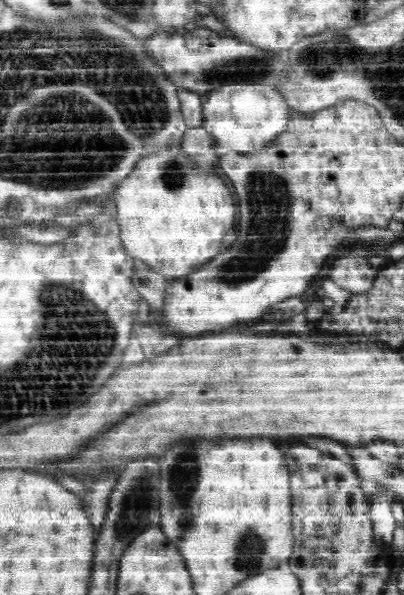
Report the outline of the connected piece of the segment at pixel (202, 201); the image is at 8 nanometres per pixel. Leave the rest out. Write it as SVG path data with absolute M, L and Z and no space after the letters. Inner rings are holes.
M178 145L174 147L174 151L170 149L148 155L140 159L136 169L126 179L122 179L112 193L120 227L120 241L126 253L166 278L183 278L194 273L210 259L218 257L218 253L224 251L224 233L237 225L236 199L228 189L228 181L191 169L186 161L187 158L180 153Z

